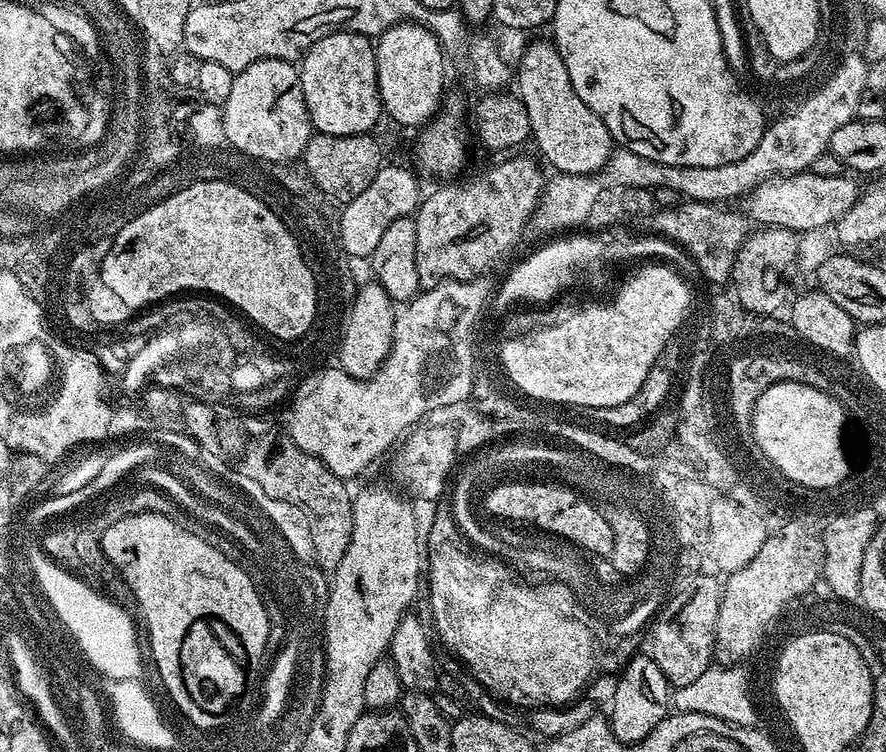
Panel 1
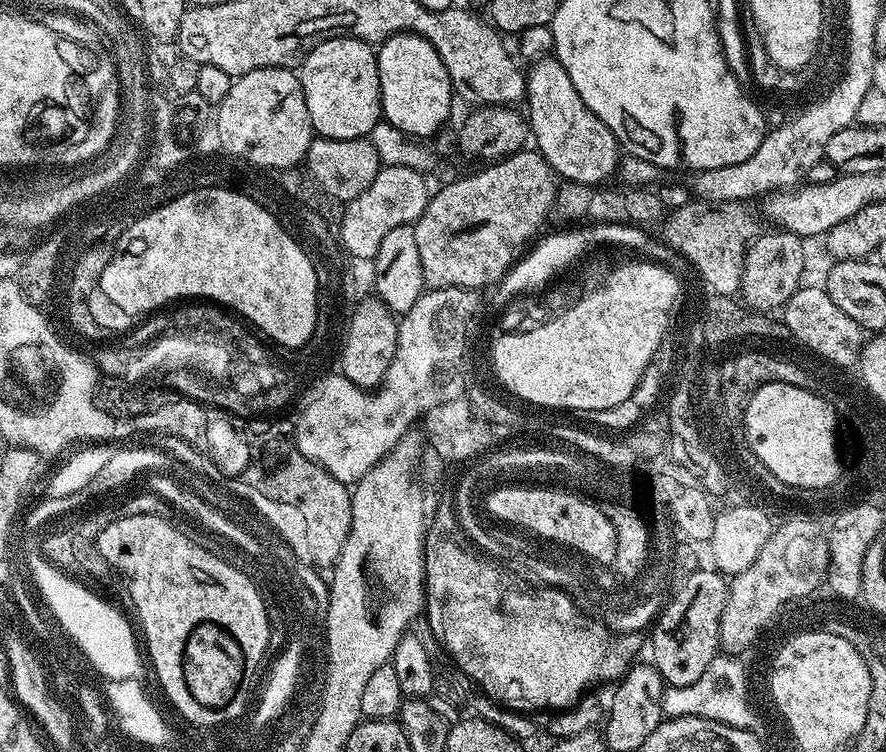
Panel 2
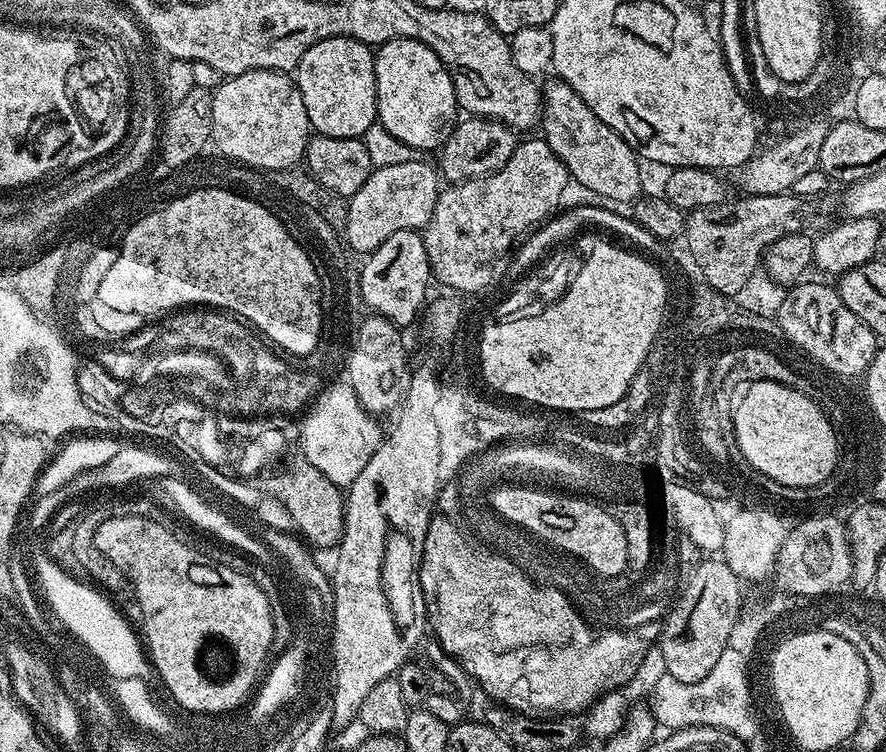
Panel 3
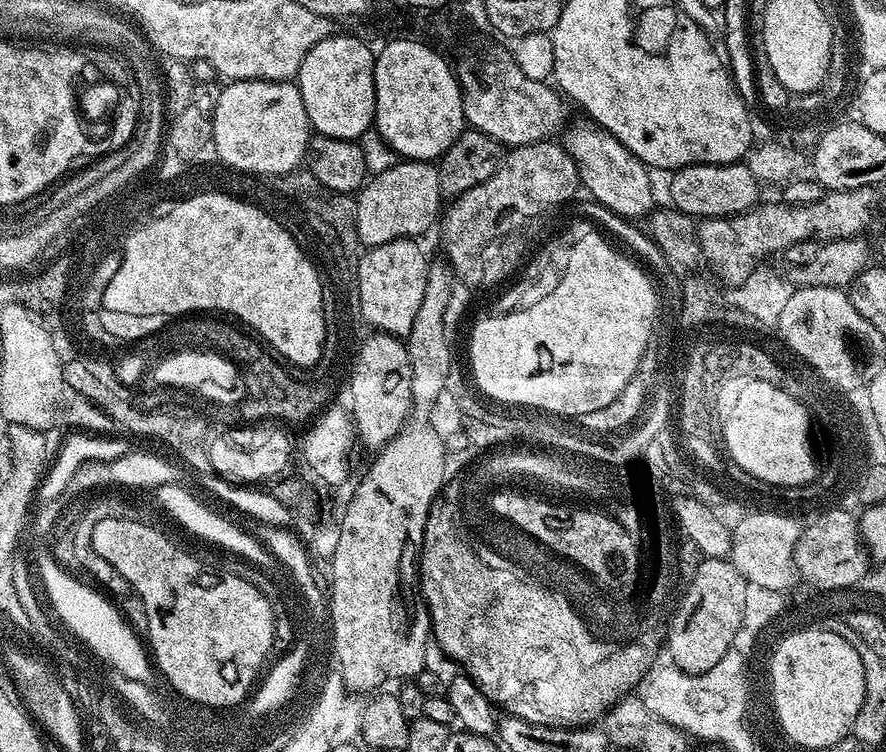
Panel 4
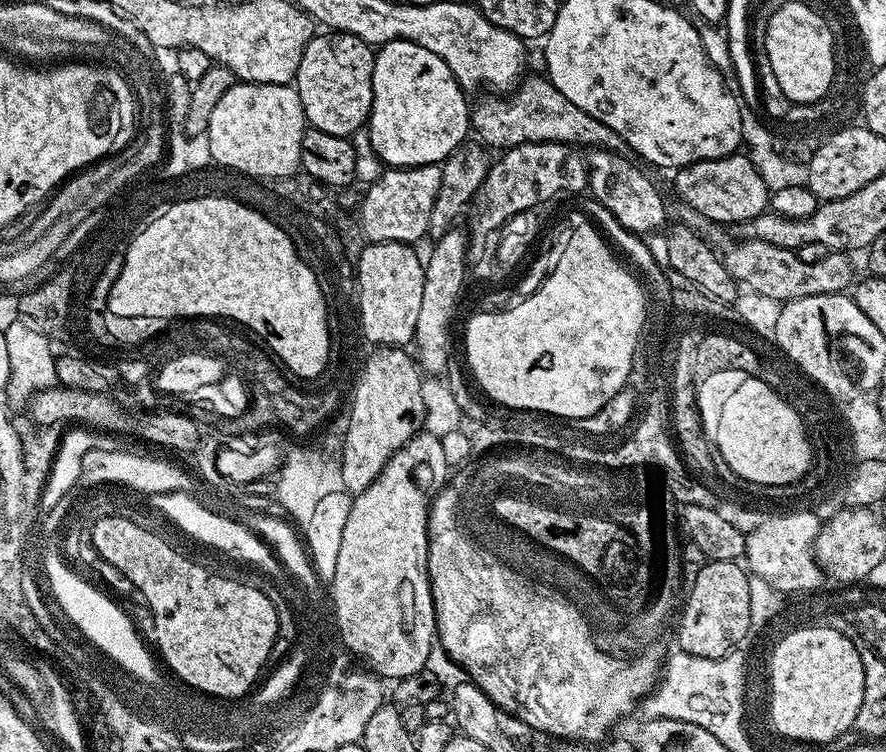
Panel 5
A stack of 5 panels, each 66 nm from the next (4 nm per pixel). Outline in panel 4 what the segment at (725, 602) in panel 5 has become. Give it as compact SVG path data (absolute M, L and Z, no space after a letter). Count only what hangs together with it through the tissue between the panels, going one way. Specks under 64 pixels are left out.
M728 558L701 559L698 570L690 579L693 588L684 604L679 619L676 620L675 631L666 640L668 652L672 655L671 663L680 668L684 673L704 673L712 666L717 666L719 660L732 648L734 636L742 626L743 610L746 608L746 590L748 581L742 578L739 570L732 565Z

